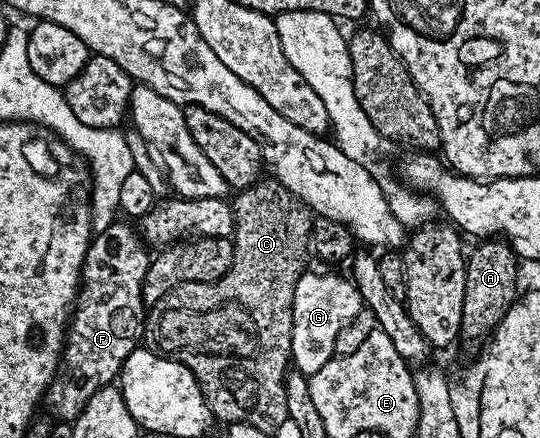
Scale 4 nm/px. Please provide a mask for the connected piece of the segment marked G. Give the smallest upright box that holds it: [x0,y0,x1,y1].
[290,271,363,377]

